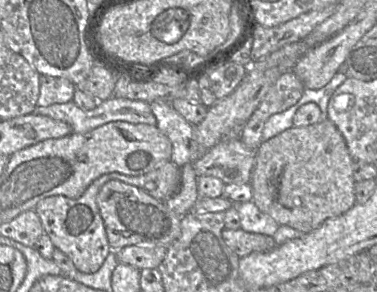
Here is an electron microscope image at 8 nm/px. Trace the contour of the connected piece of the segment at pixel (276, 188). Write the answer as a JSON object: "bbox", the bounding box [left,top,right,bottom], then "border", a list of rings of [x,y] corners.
{"bbox":[250,118,356,233],"border":[[[323,118],[318,123],[303,127],[293,126],[262,142],[256,150],[255,165],[250,180],[251,201],[279,225],[309,233],[326,220],[344,214],[356,204],[354,163],[343,135],[329,119]]]}

